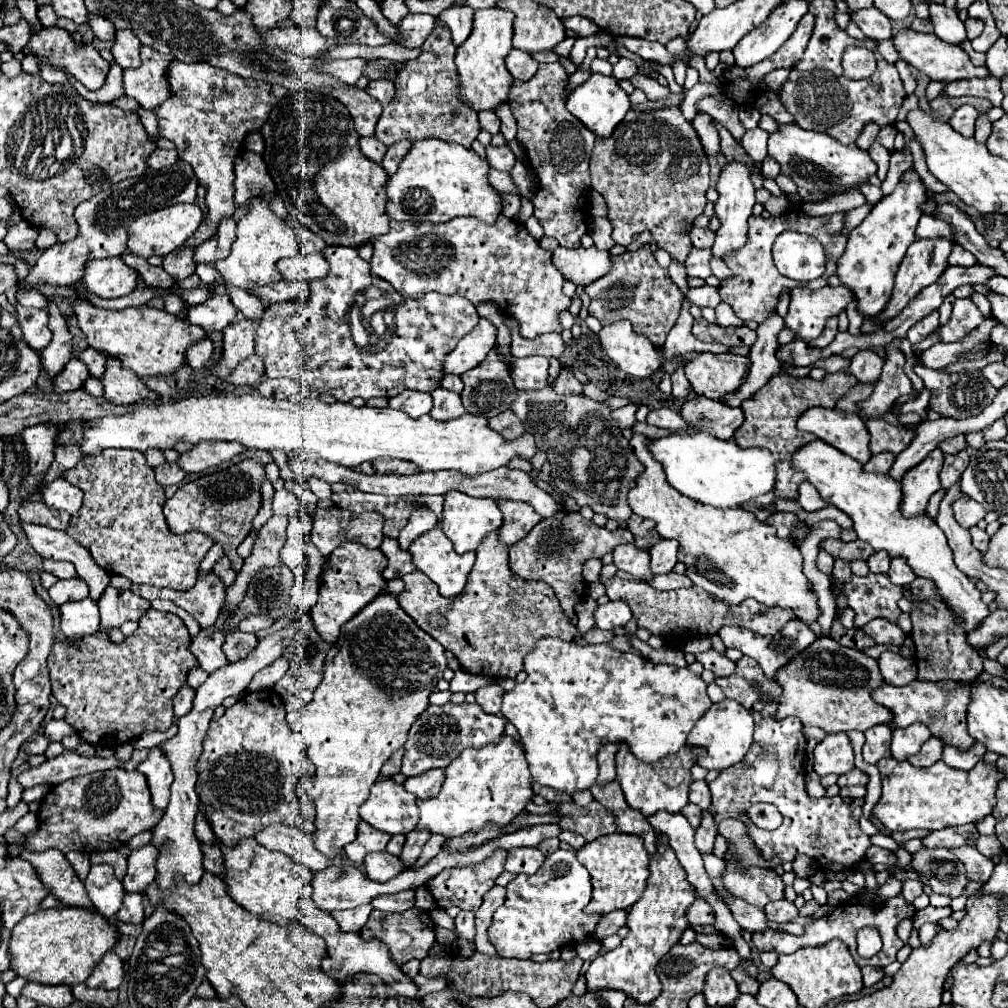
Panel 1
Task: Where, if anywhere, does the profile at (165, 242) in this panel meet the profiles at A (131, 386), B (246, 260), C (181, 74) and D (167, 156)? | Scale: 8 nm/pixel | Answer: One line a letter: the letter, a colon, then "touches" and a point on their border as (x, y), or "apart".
A: apart
B: apart
C: touches (194, 231)
D: apart

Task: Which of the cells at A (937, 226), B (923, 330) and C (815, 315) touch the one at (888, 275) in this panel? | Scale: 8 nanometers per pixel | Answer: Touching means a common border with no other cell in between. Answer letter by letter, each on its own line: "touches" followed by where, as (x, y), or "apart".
A: touches (917, 226)
B: apart
C: touches (849, 289)

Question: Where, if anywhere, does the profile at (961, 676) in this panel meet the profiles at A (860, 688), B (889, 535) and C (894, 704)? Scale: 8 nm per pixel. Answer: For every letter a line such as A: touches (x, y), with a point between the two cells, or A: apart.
A: apart
B: touches (944, 602)
C: touches (943, 679)

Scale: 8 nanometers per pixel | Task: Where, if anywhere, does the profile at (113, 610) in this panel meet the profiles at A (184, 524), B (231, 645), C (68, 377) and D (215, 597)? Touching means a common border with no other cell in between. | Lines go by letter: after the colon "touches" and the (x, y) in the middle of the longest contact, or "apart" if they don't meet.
A: apart
B: apart
C: apart
D: touches (140, 596)

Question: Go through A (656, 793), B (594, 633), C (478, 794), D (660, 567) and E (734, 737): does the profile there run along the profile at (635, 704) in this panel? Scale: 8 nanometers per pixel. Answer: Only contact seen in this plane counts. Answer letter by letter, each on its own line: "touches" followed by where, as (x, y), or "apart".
A: touches (646, 761)
B: touches (598, 643)
C: touches (527, 761)
D: apart
E: touches (697, 722)

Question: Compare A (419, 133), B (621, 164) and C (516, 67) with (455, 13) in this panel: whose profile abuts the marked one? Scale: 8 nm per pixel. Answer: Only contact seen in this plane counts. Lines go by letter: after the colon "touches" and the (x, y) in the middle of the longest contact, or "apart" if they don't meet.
A: touches (450, 32)
B: apart
C: apart

